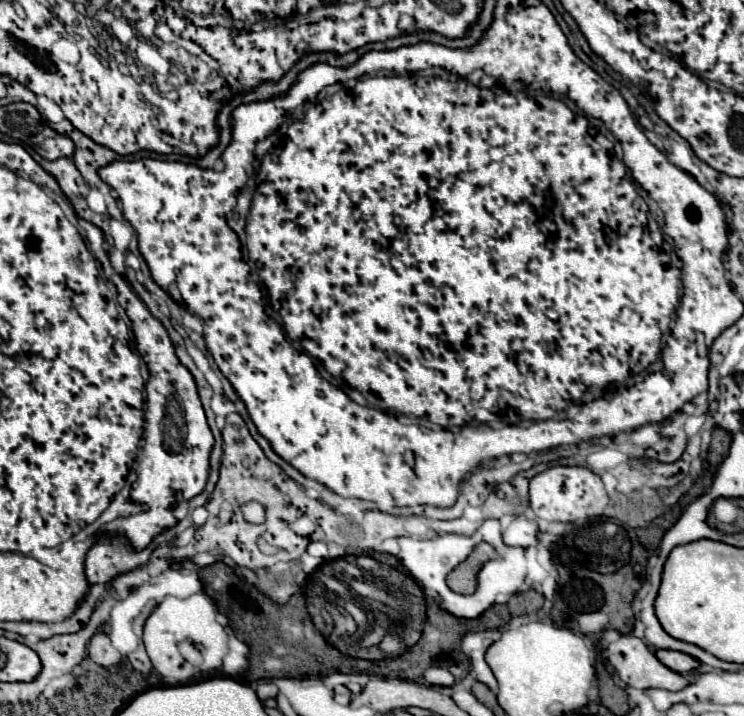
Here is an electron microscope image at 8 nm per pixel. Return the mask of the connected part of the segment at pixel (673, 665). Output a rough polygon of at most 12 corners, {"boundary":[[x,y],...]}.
{"boundary":[[658,649],[666,667],[678,673],[696,671],[698,661],[678,651]]}

